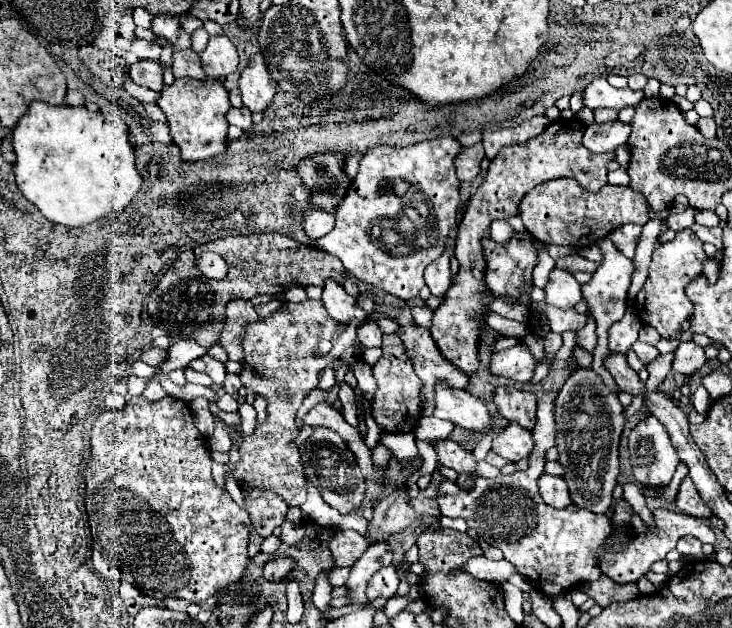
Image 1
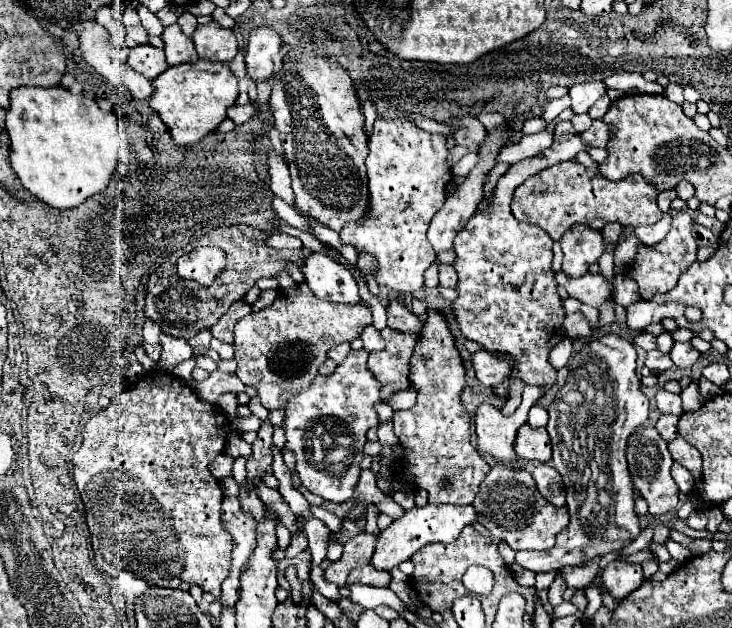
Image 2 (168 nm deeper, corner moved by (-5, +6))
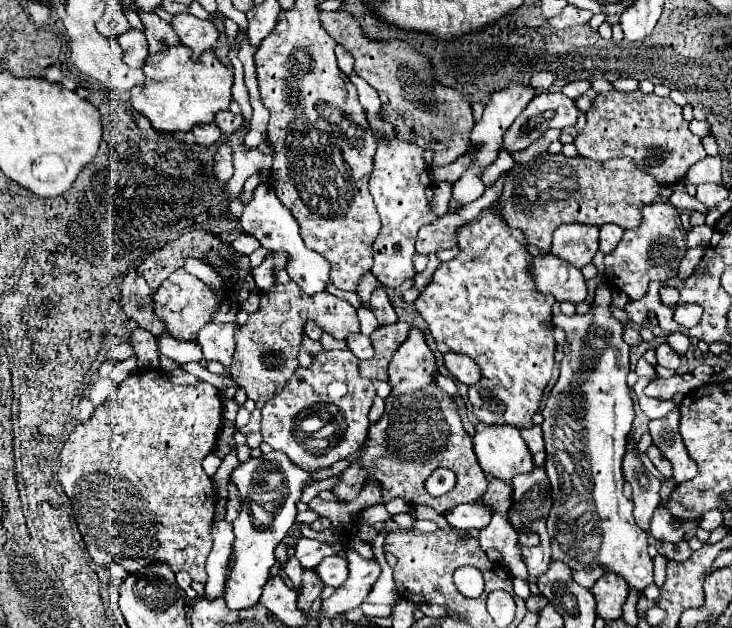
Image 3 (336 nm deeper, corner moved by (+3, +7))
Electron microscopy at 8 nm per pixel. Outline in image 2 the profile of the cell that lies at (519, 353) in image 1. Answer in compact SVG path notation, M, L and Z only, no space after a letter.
M484 350L472 354L470 362L474 366L478 382L482 382L484 386L496 386L496 384L504 382L504 378L510 374L510 368L512 368L510 358L506 358L506 356L494 358L494 354L488 354Z

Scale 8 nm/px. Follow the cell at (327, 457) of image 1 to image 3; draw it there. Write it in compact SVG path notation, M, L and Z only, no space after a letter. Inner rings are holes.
M322 351L314 357L310 369L298 369L286 383L282 393L262 407L262 437L272 449L286 453L286 457L300 469L314 473L328 469L340 459L350 459L352 453L368 437L368 411L376 397L372 381L366 381L358 373L360 359L350 351ZM306 417L324 417L324 429L332 431L330 437L322 433L306 433L302 421Z

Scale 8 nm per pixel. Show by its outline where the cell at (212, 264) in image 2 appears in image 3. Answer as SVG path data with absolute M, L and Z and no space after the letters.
M182 267L176 269L154 293L154 311L166 323L168 333L180 341L192 339L206 323L210 323L210 315L218 309L218 297L194 275L186 273Z

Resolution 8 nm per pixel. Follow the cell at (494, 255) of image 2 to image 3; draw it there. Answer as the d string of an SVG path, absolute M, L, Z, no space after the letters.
M498 201L456 231L458 255L446 263L446 271L452 271L452 281L446 275L440 275L440 285L436 283L436 297L432 297L432 305L416 305L416 309L426 319L438 343L446 343L454 353L464 353L480 365L482 381L470 385L468 389L474 417L486 425L508 423L524 429L532 427L532 415L538 411L544 387L548 385L554 367L556 341L552 327L552 305L556 299L550 293L536 289L532 255L528 253L526 237L520 229L508 227L496 205Z

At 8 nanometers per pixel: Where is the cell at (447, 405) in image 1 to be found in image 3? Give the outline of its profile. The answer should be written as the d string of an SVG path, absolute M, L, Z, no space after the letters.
M476 423L472 443L480 467L496 479L510 483L514 475L530 473L530 469L534 469L530 451L514 425Z

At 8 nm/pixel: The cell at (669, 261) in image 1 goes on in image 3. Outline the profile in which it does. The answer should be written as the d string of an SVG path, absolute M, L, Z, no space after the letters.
M666 201L646 207L642 225L624 233L618 247L604 257L606 281L624 291L630 299L640 299L648 291L650 281L666 281L678 273L686 253L686 233L680 229L680 213Z

